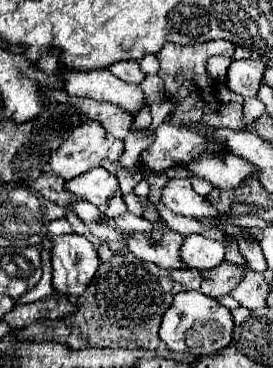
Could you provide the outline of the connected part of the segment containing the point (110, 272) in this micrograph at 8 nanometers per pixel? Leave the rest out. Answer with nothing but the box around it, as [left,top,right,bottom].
[20,252,246,350]

